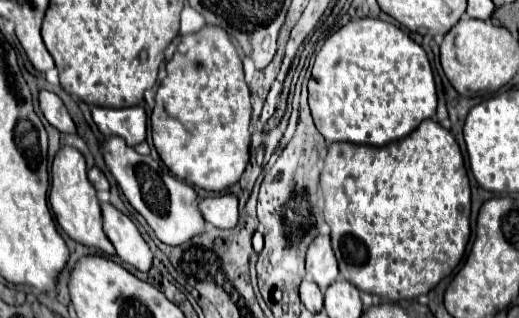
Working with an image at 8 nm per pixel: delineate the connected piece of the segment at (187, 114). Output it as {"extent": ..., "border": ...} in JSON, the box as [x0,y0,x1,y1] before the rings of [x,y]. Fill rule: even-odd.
{"extent":[152,25,250,191],"border":[[[206,25],[198,33],[182,35],[174,57],[166,63],[166,77],[160,81],[156,91],[156,105],[152,111],[152,139],[162,163],[172,175],[186,181],[188,185],[204,191],[224,191],[240,181],[250,161],[250,91],[244,81],[242,61],[236,53],[228,33],[220,27]]]}

